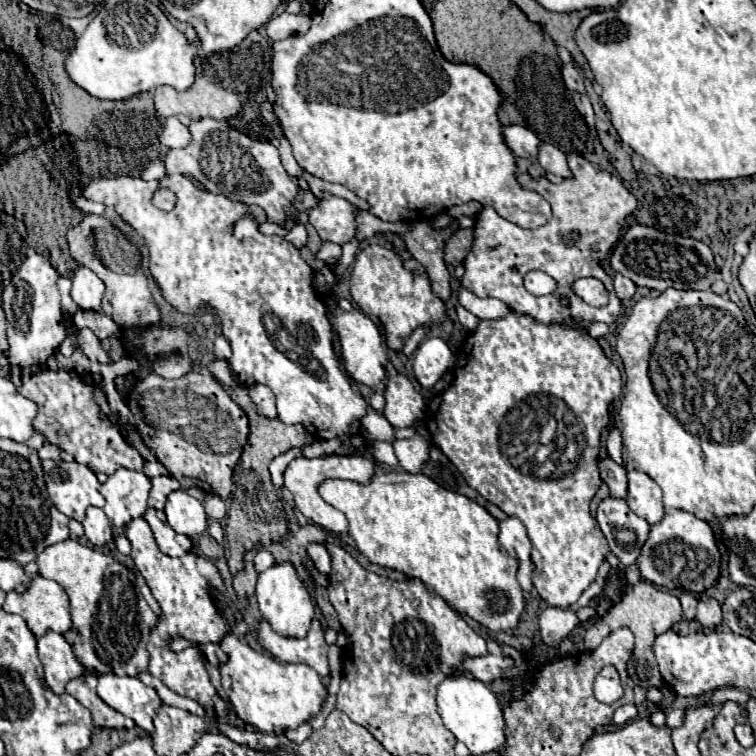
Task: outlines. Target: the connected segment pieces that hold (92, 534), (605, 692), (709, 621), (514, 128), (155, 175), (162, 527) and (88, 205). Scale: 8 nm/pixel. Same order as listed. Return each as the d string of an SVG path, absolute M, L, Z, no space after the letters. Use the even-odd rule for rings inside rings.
M98 507L86 509L86 519L82 521L82 525L84 525L86 539L94 547L104 547L112 539L112 525L110 525L108 517L104 515L104 511Z
M614 666L604 667L594 681L594 696L598 701L612 704L624 694L619 674Z
M702 599L698 601L698 613L696 613L696 621L704 627L716 627L722 621L722 611L720 611L720 603L716 599Z
M508 125L502 127L502 137L504 143L508 145L508 149L516 155L516 157L536 157L538 155L538 147L540 147L540 139L522 125Z
M159 159L146 161L141 173L141 178L146 181L156 180L165 175L165 165Z
M148 509L144 513L144 519L150 523L152 531L154 531L154 537L156 537L156 543L160 547L162 553L170 555L170 557L182 557L184 553L192 551L194 547L194 541L186 535L180 535L176 533L168 523L166 523L166 515L162 511L156 511L156 509Z
M76 197L76 209L80 209L82 215L102 215L104 213L104 205L84 199L84 197Z

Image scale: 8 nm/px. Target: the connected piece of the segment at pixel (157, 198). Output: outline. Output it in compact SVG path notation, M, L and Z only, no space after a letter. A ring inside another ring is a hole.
M168 189L156 191L156 195L152 197L152 203L154 203L158 209L164 209L164 211L170 211L170 209L174 207L174 203L170 203L170 191L168 191Z

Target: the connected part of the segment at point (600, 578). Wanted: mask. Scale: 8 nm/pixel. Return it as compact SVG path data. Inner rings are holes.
M604 561L602 563L602 567L598 569L598 575L596 575L596 579L590 583L590 587L582 593L582 597L578 599L578 603L574 603L570 609L572 611L578 611L580 607L586 607L588 603L590 603L590 599L594 599L596 595L600 595L602 593L602 589L604 589L604 581L606 581L606 575L608 575L608 571L610 571L610 565Z

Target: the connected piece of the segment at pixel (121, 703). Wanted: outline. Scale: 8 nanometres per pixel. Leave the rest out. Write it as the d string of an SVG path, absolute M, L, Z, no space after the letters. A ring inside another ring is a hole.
M100 675L98 677L98 695L112 709L120 711L126 717L132 717L138 727L146 733L154 729L156 709L162 705L154 689L146 687L136 677L118 677L118 675Z

